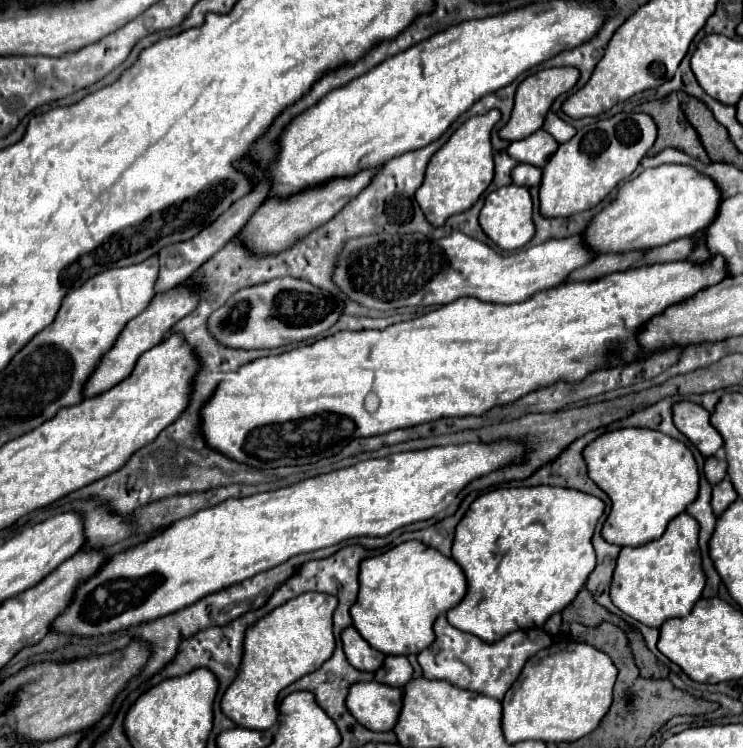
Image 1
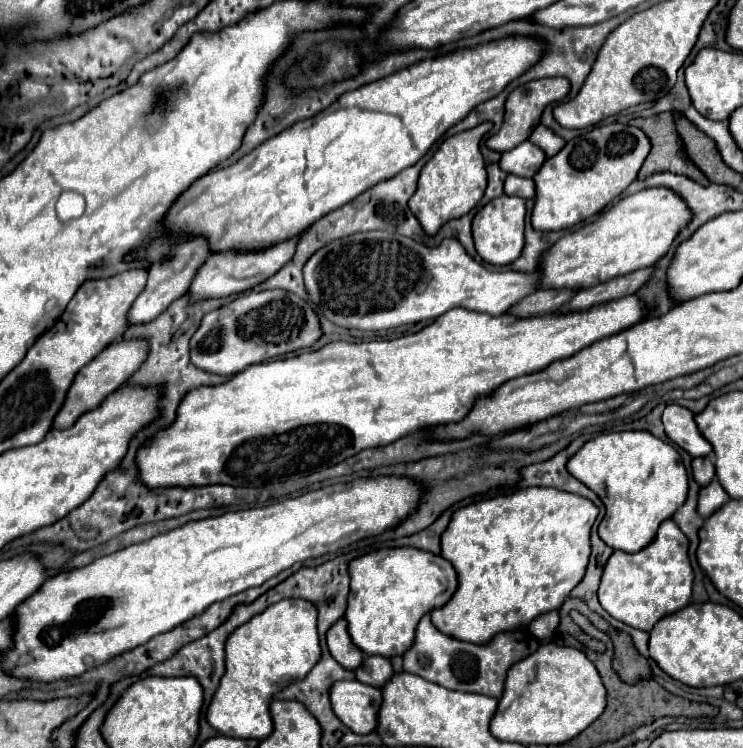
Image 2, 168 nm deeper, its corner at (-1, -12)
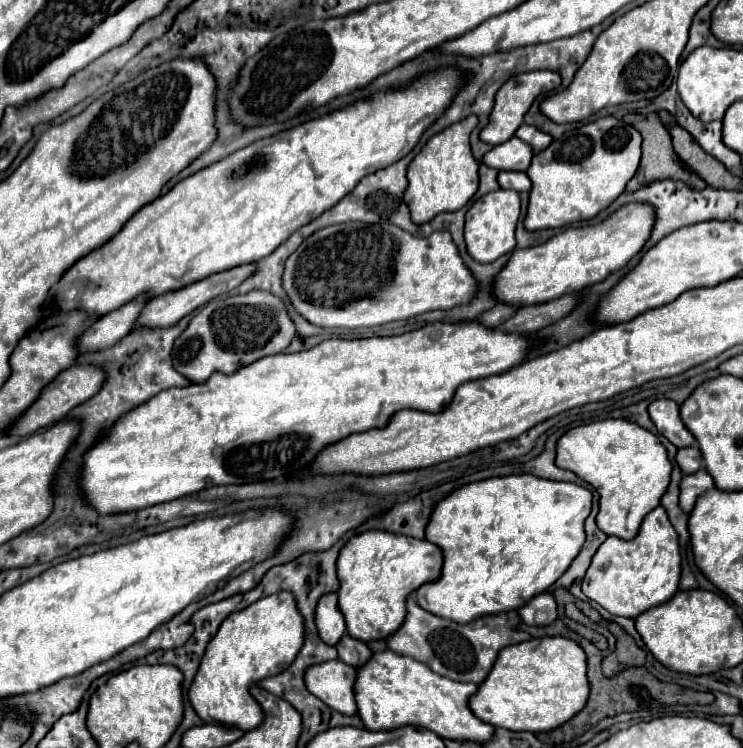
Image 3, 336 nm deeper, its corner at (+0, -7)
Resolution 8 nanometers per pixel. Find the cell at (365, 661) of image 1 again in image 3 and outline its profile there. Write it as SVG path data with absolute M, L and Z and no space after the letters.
M324 595L316 607L316 627L320 639L324 639L326 645L338 645L338 641L346 633L346 621L344 615L338 609L338 595Z

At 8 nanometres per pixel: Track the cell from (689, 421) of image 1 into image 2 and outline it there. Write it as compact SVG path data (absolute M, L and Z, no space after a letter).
M669 404L663 410L661 422L663 422L665 434L669 436L669 440L675 442L685 452L689 452L693 458L695 456L707 456L711 452L709 442L705 442L705 438L697 430L697 424L693 420L691 410L677 406L677 404Z

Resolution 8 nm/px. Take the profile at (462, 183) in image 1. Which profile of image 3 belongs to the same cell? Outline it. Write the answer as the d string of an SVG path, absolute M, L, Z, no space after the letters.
M450 125L442 133L428 139L422 151L408 167L408 189L404 201L410 207L412 221L424 225L438 213L462 209L478 191L478 163L470 149L470 135L460 135L456 125Z

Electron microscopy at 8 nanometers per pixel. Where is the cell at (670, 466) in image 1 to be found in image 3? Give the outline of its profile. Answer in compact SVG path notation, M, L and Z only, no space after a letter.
M606 419L570 429L558 441L556 465L574 471L600 495L596 523L600 531L620 539L634 539L648 511L660 505L670 485L672 463L660 439L644 427L626 419Z

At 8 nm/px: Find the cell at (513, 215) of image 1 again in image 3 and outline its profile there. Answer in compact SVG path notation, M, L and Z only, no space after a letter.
M498 189L494 193L480 197L466 213L464 237L466 237L468 253L478 263L492 263L498 257L514 251L514 247L516 247L514 229L516 229L518 217L520 217L520 195L518 195L518 191Z

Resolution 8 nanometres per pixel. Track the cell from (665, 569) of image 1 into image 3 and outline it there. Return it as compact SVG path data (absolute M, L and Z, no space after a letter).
M656 507L642 521L640 533L632 541L608 537L596 551L582 581L582 591L612 615L636 619L650 607L670 601L680 583L680 545L678 533L666 517L664 507Z

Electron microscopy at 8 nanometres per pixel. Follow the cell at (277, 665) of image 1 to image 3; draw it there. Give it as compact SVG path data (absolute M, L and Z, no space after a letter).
M290 591L264 597L250 607L236 611L224 619L208 651L204 663L188 691L190 703L204 723L220 723L252 731L262 725L264 711L250 695L250 687L262 679L274 677L296 659L304 645L304 617L298 611Z

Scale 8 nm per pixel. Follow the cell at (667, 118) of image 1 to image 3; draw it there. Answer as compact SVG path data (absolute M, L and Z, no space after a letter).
M658 113L650 115L624 115L624 121L630 123L640 131L644 137L642 143L642 159L644 167L638 167L638 171L644 171L648 179L676 179L688 183L692 189L704 189L706 183L700 179L690 167L686 167L680 157L672 149L672 137L664 123L660 121Z

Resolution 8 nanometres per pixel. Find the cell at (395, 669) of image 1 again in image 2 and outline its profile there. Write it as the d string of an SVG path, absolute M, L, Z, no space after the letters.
M363 656L363 662L359 668L355 668L355 678L359 682L365 682L369 686L383 686L393 674L391 662L383 656Z

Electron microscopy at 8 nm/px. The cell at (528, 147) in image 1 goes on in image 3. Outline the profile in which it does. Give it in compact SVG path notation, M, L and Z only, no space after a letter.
M512 137L510 141L492 147L492 151L488 151L482 157L482 163L486 163L488 167L494 167L498 171L502 171L502 169L526 171L530 167L532 155L534 155L534 151L528 143L524 143L518 137Z

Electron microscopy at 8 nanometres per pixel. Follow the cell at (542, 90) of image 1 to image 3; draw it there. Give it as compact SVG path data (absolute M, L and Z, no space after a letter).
M530 71L530 73L522 73L522 75L508 79L508 83L504 83L500 87L500 91L496 93L496 103L490 113L490 123L480 131L480 139L488 145L500 145L500 143L506 143L508 139L512 139L514 133L518 131L518 127L522 125L524 115L530 109L530 105L534 103L534 99L550 89L558 89L560 83L562 83L562 79L556 71Z

